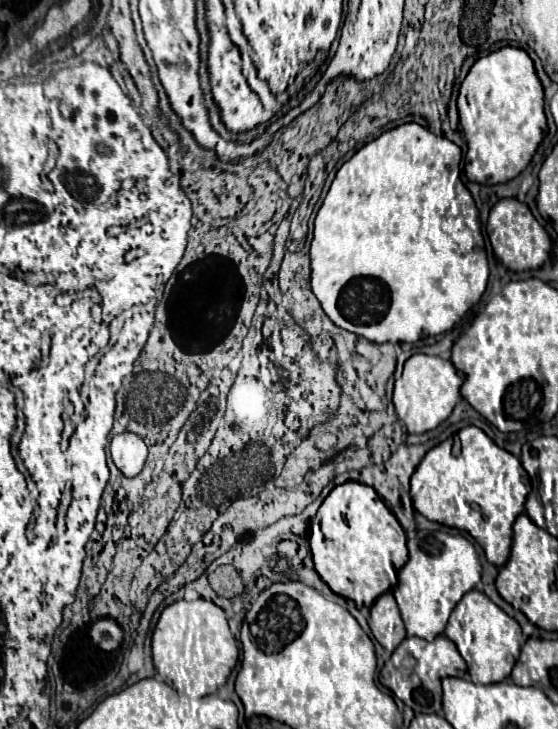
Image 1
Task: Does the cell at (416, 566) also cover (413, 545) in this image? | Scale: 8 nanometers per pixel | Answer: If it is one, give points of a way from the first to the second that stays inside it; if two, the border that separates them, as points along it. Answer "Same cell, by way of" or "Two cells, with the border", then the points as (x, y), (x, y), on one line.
Same cell, by way of (415, 556)

